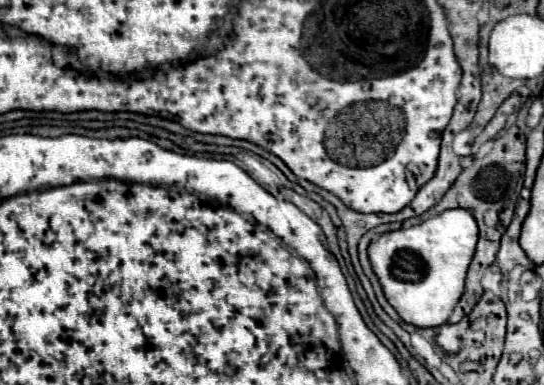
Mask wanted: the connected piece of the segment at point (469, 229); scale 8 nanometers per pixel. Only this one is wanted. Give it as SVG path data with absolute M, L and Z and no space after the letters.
M445 210L417 226L385 232L369 244L369 260L389 304L417 328L435 328L449 320L465 286L465 274L477 244L477 222L463 210Z

